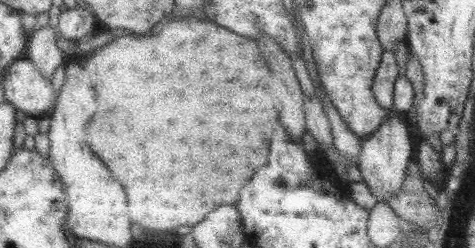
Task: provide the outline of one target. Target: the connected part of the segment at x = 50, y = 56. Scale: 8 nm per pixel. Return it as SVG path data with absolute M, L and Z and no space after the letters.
M47 24L33 31L27 38L24 57L35 66L43 78L51 80L57 66L63 65L65 54L55 44L55 34Z

